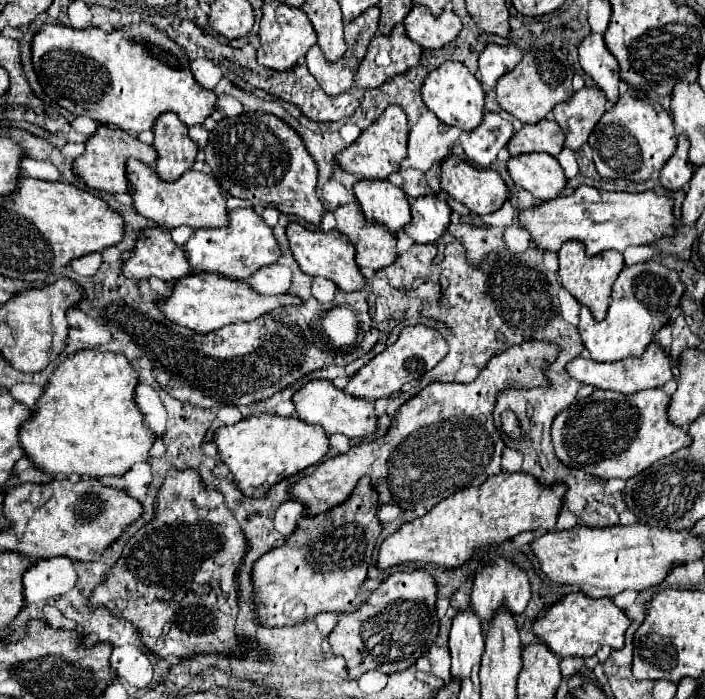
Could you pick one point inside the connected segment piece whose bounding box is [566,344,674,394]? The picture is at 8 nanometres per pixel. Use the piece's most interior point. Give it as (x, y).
(652, 370)

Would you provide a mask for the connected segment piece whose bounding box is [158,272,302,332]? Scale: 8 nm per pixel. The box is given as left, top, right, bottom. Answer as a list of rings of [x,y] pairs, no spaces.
[[[194,272],[184,276],[172,284],[172,296],[158,304],[158,310],[166,320],[196,330],[196,332],[212,332],[226,324],[234,322],[250,322],[266,312],[272,312],[278,306],[300,304],[302,300],[296,296],[260,296],[252,292],[252,288],[244,280],[224,280],[222,276],[212,276],[208,272]]]

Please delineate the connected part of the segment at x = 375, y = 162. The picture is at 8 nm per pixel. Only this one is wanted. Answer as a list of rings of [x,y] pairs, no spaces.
[[[390,104],[374,124],[370,124],[366,130],[362,130],[362,134],[358,136],[356,142],[352,142],[348,148],[344,148],[342,152],[336,154],[336,164],[346,170],[348,174],[354,174],[362,180],[370,180],[370,178],[388,178],[392,172],[396,172],[400,168],[400,162],[406,158],[406,142],[408,142],[408,120],[406,120],[406,112],[396,106]]]

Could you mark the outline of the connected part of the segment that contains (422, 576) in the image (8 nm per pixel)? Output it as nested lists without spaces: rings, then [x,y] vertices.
[[[426,570],[394,572],[370,592],[370,598],[358,610],[338,616],[338,624],[330,632],[328,642],[332,652],[346,660],[350,680],[360,678],[368,670],[380,670],[384,674],[402,672],[428,652],[438,634],[434,588],[434,578]]]

